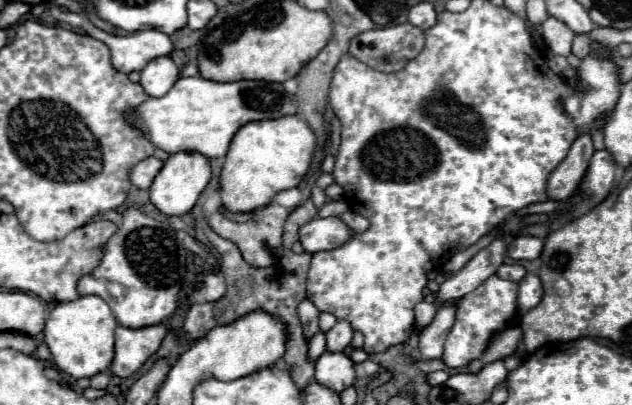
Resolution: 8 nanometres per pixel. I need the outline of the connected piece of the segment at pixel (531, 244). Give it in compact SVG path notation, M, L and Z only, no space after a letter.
M520 236L508 246L508 256L516 262L536 260L540 256L542 246L544 246L544 240L538 236Z

